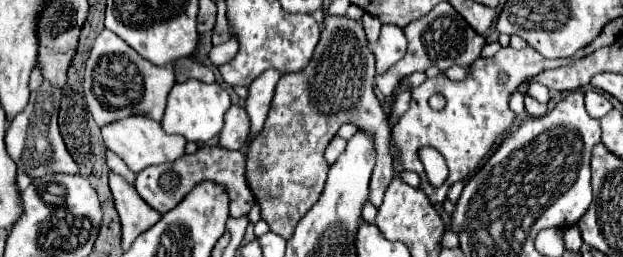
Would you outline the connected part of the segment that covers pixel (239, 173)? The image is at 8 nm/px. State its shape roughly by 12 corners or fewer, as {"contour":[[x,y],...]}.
{"contour":[[201,147],[137,173],[135,189],[165,215],[197,183],[227,187],[231,217],[251,211],[245,155]]}

